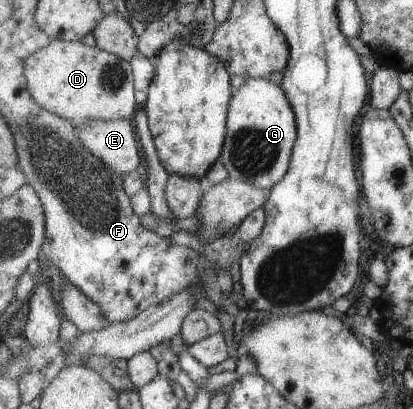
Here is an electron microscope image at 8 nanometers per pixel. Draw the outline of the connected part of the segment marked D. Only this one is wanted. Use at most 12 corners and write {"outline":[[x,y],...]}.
{"outline":[[52,40],[27,59],[33,98],[76,127],[133,118],[132,64]]}

